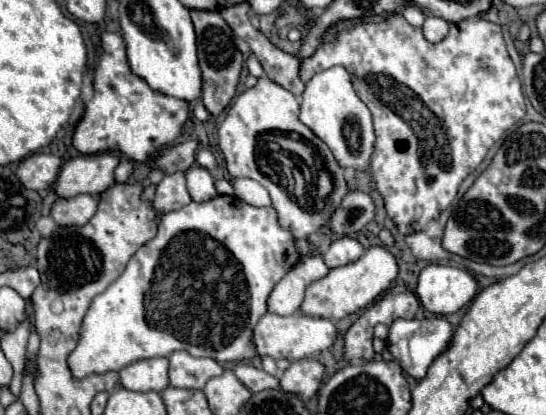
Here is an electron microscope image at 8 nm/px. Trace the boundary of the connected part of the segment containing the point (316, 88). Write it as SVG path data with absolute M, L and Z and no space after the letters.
M330 67L316 73L302 93L300 121L310 127L334 153L342 167L366 169L374 151L372 115L364 101L356 95L352 75L344 67Z

